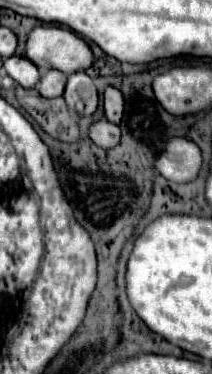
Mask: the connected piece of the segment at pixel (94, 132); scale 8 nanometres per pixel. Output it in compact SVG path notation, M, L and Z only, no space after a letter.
M98 120L90 128L90 138L100 148L114 148L120 142L120 128L108 120Z

